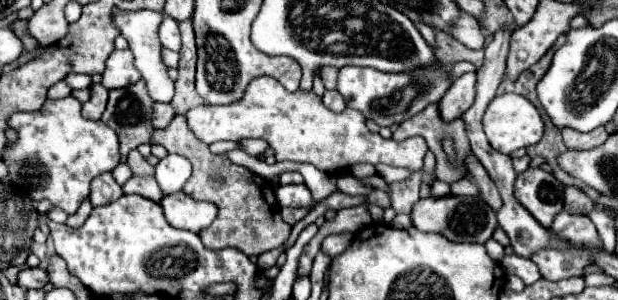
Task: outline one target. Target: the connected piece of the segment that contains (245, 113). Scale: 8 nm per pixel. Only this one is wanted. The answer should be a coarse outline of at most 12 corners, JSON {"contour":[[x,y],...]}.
{"contour":[[273,77],[233,105],[193,107],[205,145],[257,137],[277,161],[339,173],[385,163],[417,173],[427,143],[367,129]]}

